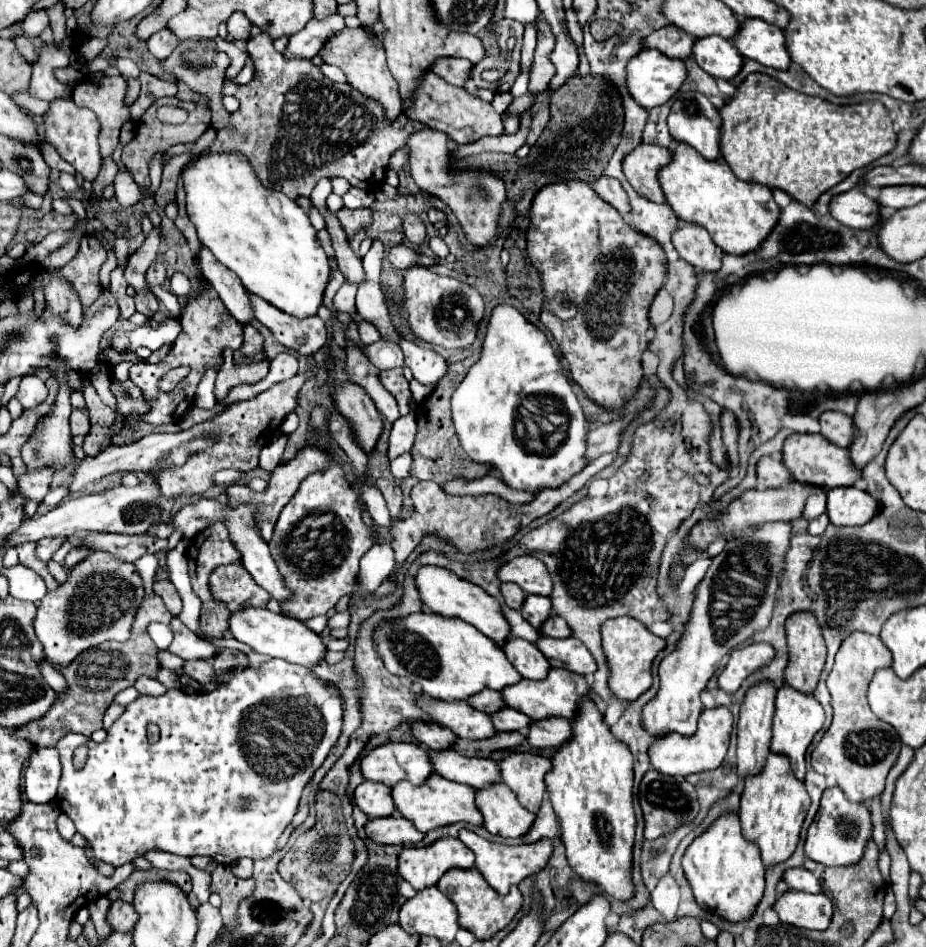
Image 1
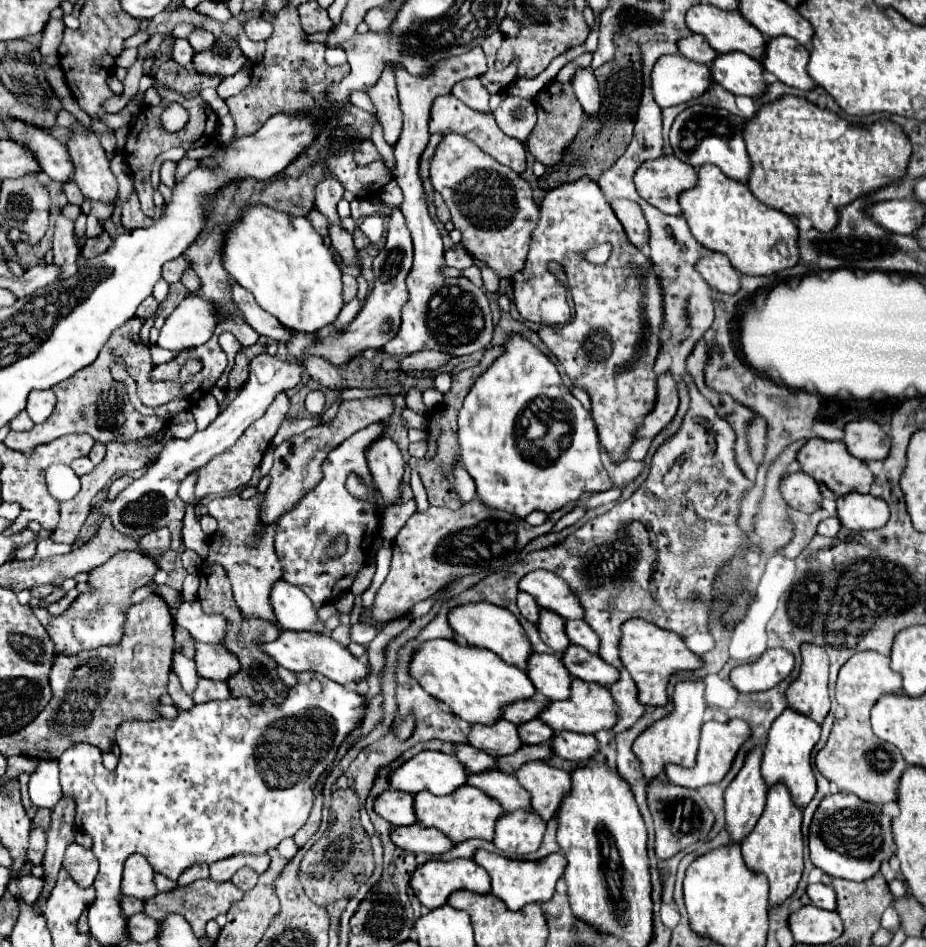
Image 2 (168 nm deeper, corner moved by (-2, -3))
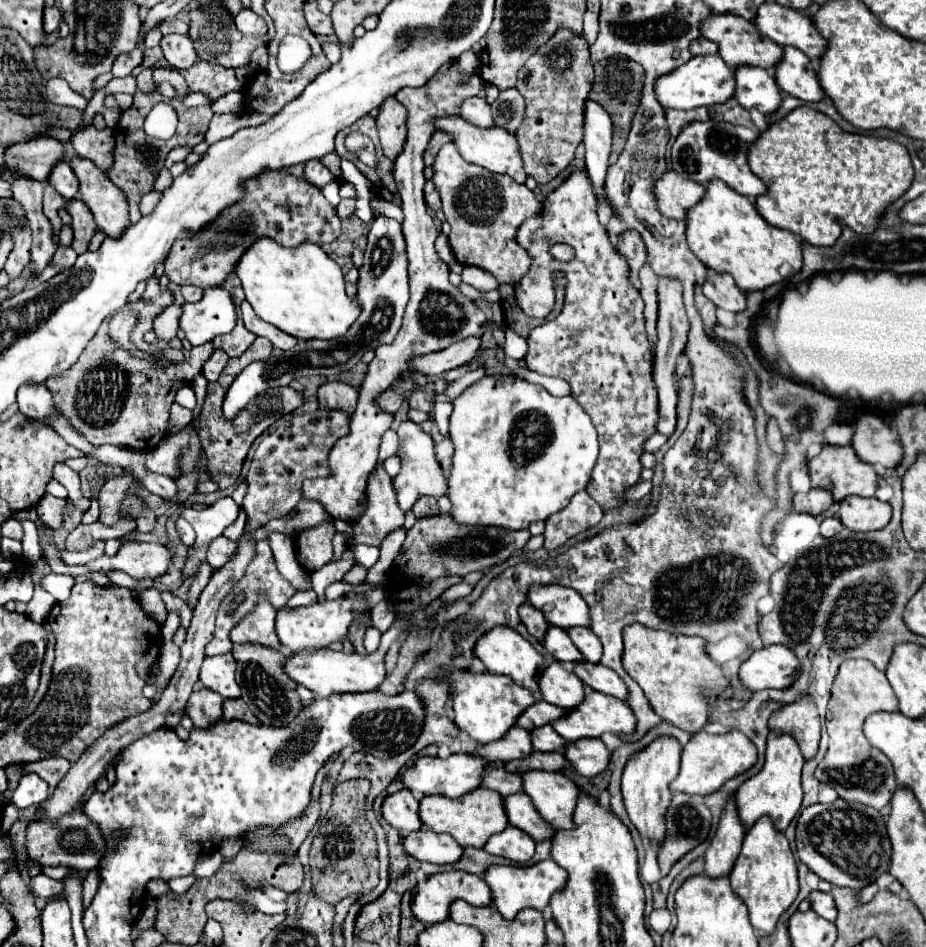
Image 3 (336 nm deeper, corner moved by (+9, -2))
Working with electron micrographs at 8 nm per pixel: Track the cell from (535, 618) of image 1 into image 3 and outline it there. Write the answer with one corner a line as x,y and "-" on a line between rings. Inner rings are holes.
549,625
545,631
543,645
547,653
551,653
557,661
581,661
581,653
577,653
577,647
573,647
567,631
563,631
561,627

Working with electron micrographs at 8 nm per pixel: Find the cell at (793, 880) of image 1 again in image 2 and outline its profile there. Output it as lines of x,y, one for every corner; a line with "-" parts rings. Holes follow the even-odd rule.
810,884
808,886
808,896
814,906
822,910
836,910
836,894
830,886
826,884

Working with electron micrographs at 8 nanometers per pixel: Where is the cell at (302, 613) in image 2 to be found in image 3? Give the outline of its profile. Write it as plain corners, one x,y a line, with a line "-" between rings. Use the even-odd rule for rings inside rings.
337,599
337,601
325,601
309,605
309,607
281,607
277,609
277,619
275,619
275,627
277,627
277,635
279,641
287,647
289,653
297,653
303,649
315,649
315,647
329,647
329,643
333,641
343,641
347,637
347,627
353,621
353,611
369,611
369,607
363,601
355,601
355,599

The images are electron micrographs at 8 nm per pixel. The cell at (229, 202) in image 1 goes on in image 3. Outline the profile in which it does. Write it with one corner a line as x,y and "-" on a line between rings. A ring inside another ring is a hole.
259,237
237,261
235,275
243,283
243,291
255,313
275,325
277,329
297,337
297,339
333,339
345,335
349,325
359,317
359,305
355,299
345,295
345,283
341,267
315,243
301,243
297,247
283,247
271,237

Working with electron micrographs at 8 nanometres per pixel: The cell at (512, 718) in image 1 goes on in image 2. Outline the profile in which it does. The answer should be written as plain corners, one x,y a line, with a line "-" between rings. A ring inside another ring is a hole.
538,718
532,722
526,722
524,726
518,726
518,732
524,744
548,744
554,734
554,730
548,724
540,722

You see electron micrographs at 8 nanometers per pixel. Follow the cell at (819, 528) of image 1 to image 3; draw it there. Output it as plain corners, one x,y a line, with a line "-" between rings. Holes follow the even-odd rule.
837,517
823,519
823,521
821,521
821,527
819,527
819,531
821,531
823,537
833,537
833,535
837,535
841,529
843,529
843,525
841,525
841,521
839,521

